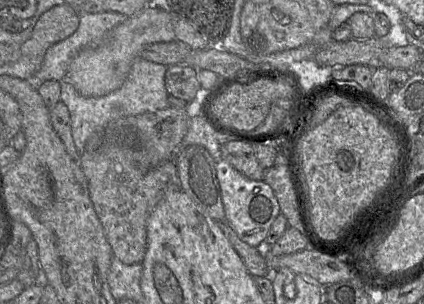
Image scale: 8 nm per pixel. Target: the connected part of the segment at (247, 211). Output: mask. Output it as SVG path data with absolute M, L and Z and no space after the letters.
M216 159L224 211L229 224L238 237L252 247L264 248L264 240L280 213L273 189L264 180L251 180L241 174L225 159Z

